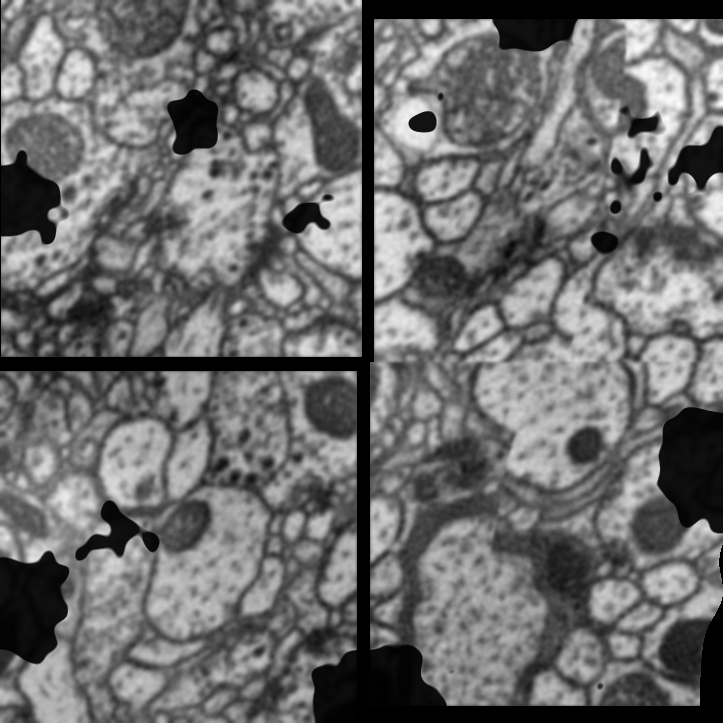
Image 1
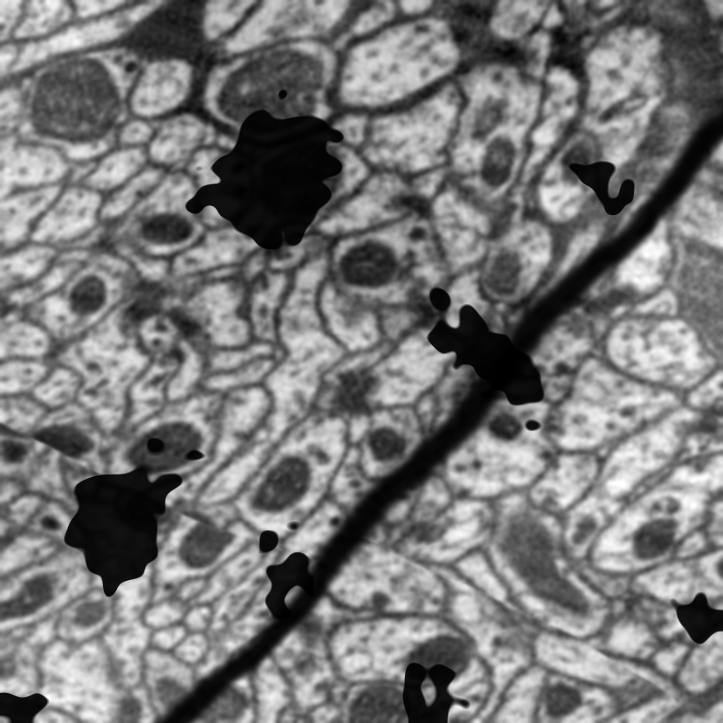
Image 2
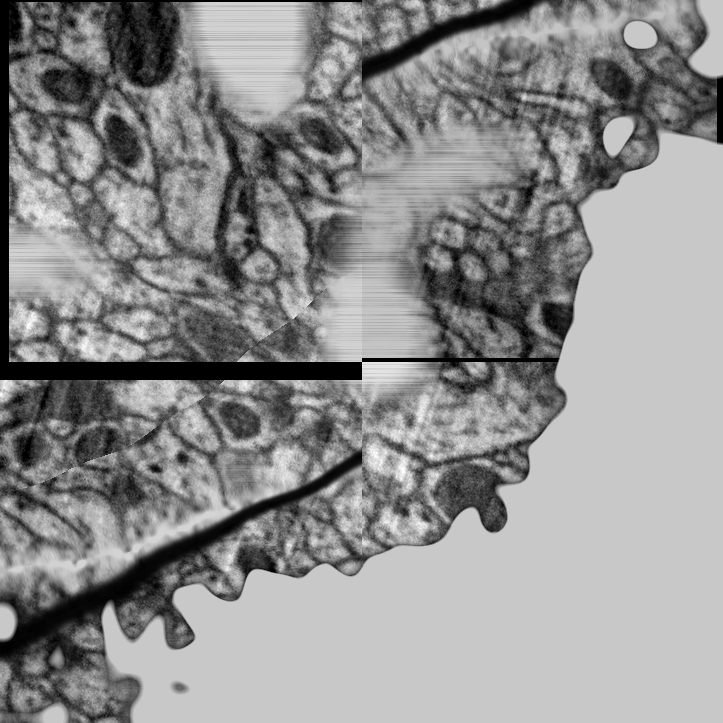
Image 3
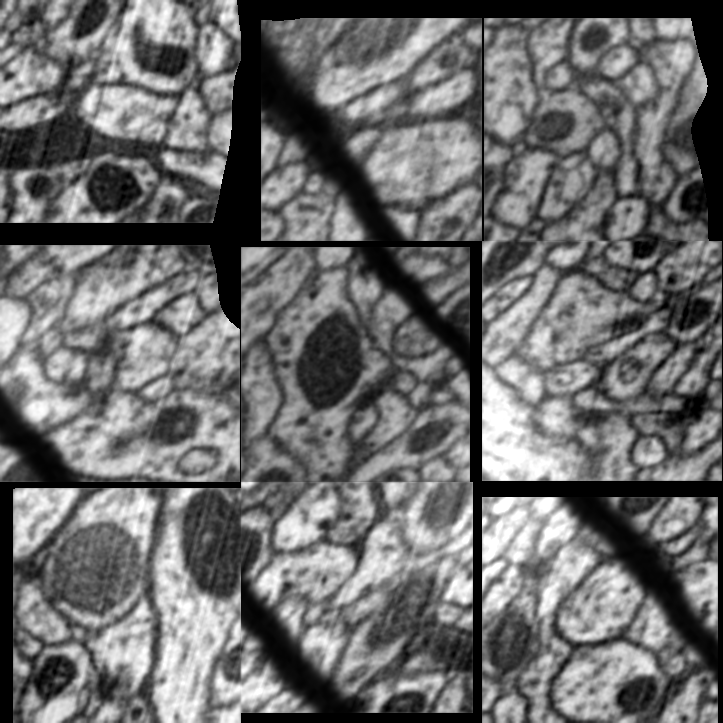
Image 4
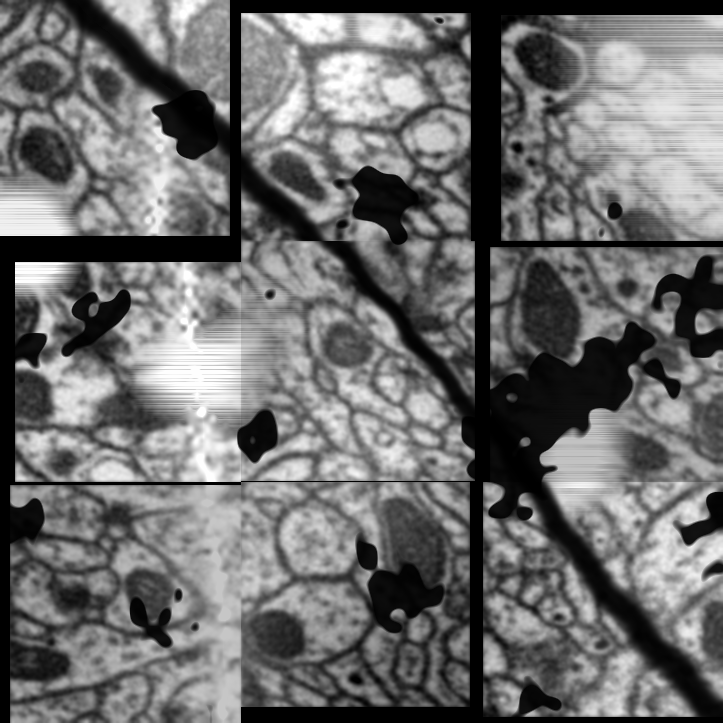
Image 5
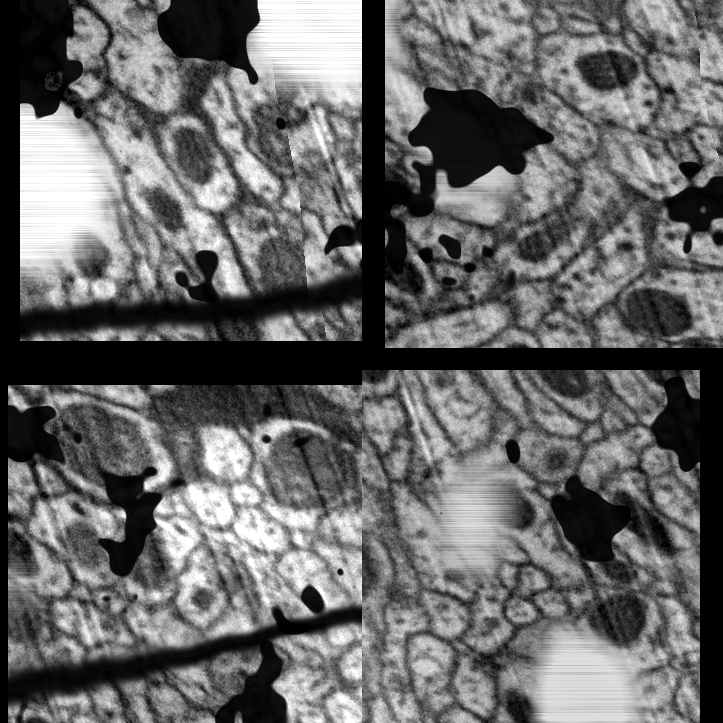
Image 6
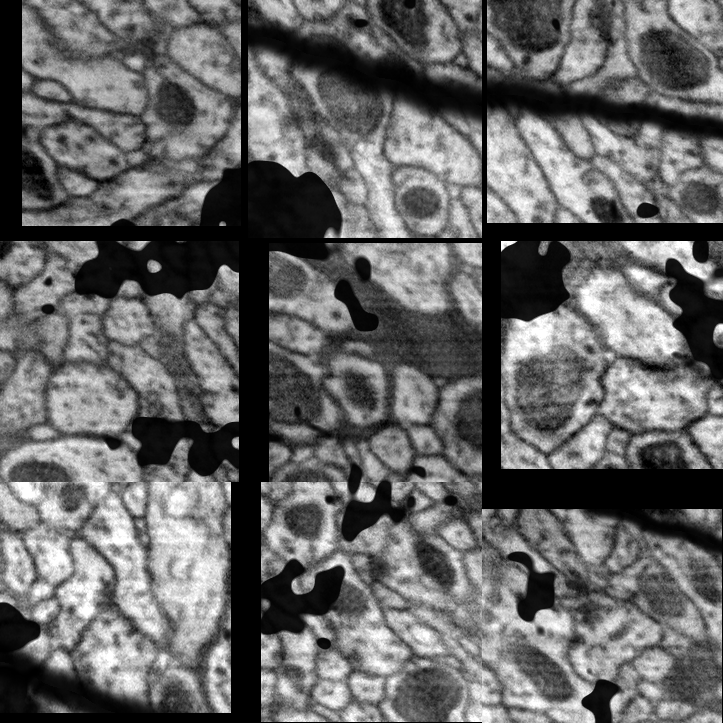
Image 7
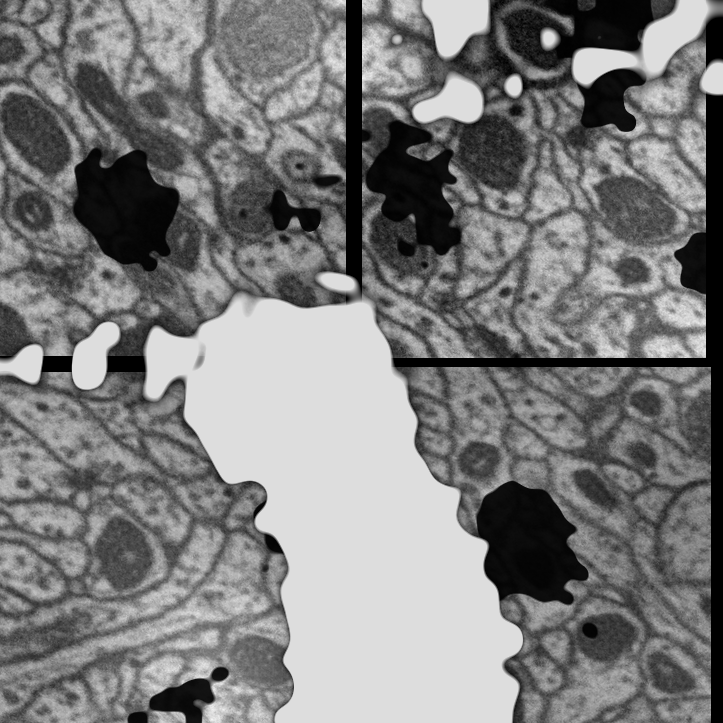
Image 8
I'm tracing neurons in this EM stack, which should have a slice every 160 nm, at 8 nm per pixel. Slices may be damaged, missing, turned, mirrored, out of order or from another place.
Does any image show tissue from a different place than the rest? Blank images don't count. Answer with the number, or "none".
1

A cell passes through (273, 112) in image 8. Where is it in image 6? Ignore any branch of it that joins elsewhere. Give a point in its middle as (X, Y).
(312, 142)

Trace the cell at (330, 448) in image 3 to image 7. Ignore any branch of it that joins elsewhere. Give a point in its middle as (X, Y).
(128, 322)

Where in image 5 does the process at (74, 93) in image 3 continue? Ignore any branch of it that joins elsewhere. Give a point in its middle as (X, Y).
(34, 75)

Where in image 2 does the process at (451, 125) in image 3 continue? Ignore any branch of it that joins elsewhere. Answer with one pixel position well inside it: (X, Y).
(264, 613)

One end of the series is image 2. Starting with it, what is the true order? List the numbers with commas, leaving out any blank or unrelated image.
2, 6, 7, 8, 5, 4, 3

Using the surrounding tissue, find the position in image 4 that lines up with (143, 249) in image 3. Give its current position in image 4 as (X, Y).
(462, 511)

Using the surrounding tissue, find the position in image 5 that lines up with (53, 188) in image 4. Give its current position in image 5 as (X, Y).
(121, 454)

